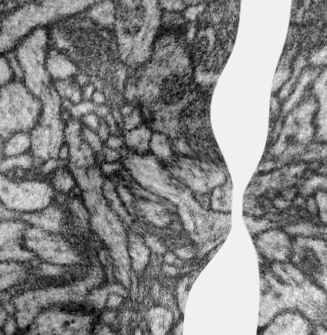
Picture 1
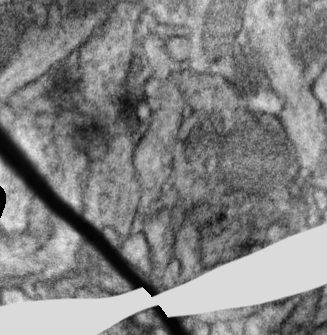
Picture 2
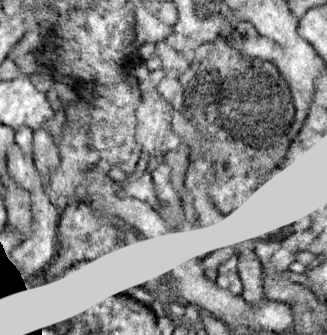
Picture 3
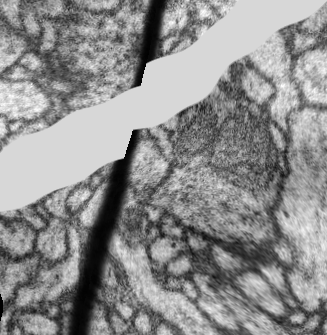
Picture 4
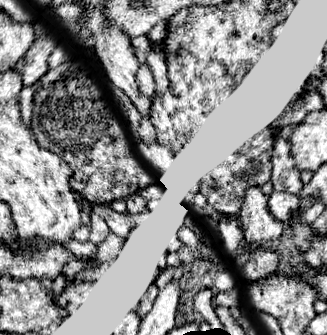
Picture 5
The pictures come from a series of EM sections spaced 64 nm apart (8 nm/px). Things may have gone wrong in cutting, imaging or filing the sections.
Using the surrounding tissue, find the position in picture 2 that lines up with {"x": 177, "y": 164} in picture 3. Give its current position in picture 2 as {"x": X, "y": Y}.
{"x": 172, "y": 221}

